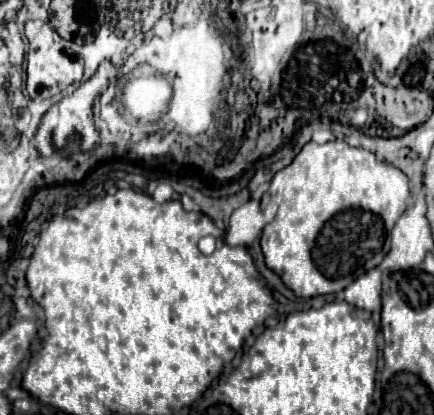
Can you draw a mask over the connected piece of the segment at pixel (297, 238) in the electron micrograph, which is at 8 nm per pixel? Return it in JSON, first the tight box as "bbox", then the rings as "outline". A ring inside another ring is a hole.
{"bbox":[260,142,409,298],"outline":[[[307,142],[295,160],[273,176],[269,194],[261,201],[262,210],[269,202],[279,206],[273,222],[263,228],[260,237],[265,264],[279,274],[285,286],[299,298],[337,294],[355,278],[381,264],[391,248],[391,230],[407,208],[407,198],[409,178],[399,168],[377,162],[371,152],[353,148],[347,142]]]}

